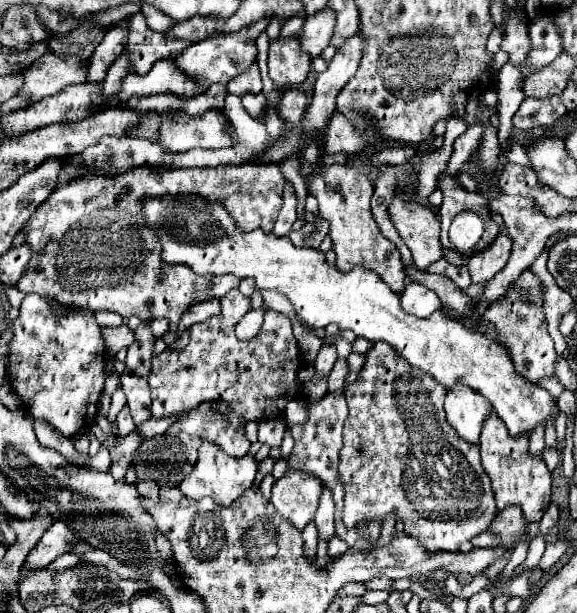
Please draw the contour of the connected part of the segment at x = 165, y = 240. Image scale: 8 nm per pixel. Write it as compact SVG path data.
M166 195L166 197L154 197L146 199L144 203L144 217L148 225L158 233L160 243L162 243L162 259L166 263L186 263L196 275L226 275L234 273L236 277L252 277L258 289L278 289L284 293L290 303L294 305L298 317L310 325L312 329L326 327L328 323L338 325L342 331L350 329L354 335L366 337L370 343L384 341L390 347L394 347L412 367L430 373L440 385L446 389L452 387L456 381L480 391L494 407L498 417L506 423L510 435L520 435L520 433L532 433L532 429L538 423L546 423L548 417L554 413L558 415L556 403L550 397L546 389L540 389L538 385L528 383L524 377L516 375L512 361L508 353L496 345L494 341L486 339L478 329L466 327L462 321L452 319L444 315L444 311L436 311L436 315L430 315L428 319L420 319L414 315L404 313L400 307L400 297L390 291L390 287L374 273L364 267L352 267L352 271L344 273L330 265L324 257L322 251L318 249L304 249L304 247L294 247L288 237L276 237L274 233L266 235L264 231L240 231L236 229L232 217L220 203L204 203L202 197L198 195Z

